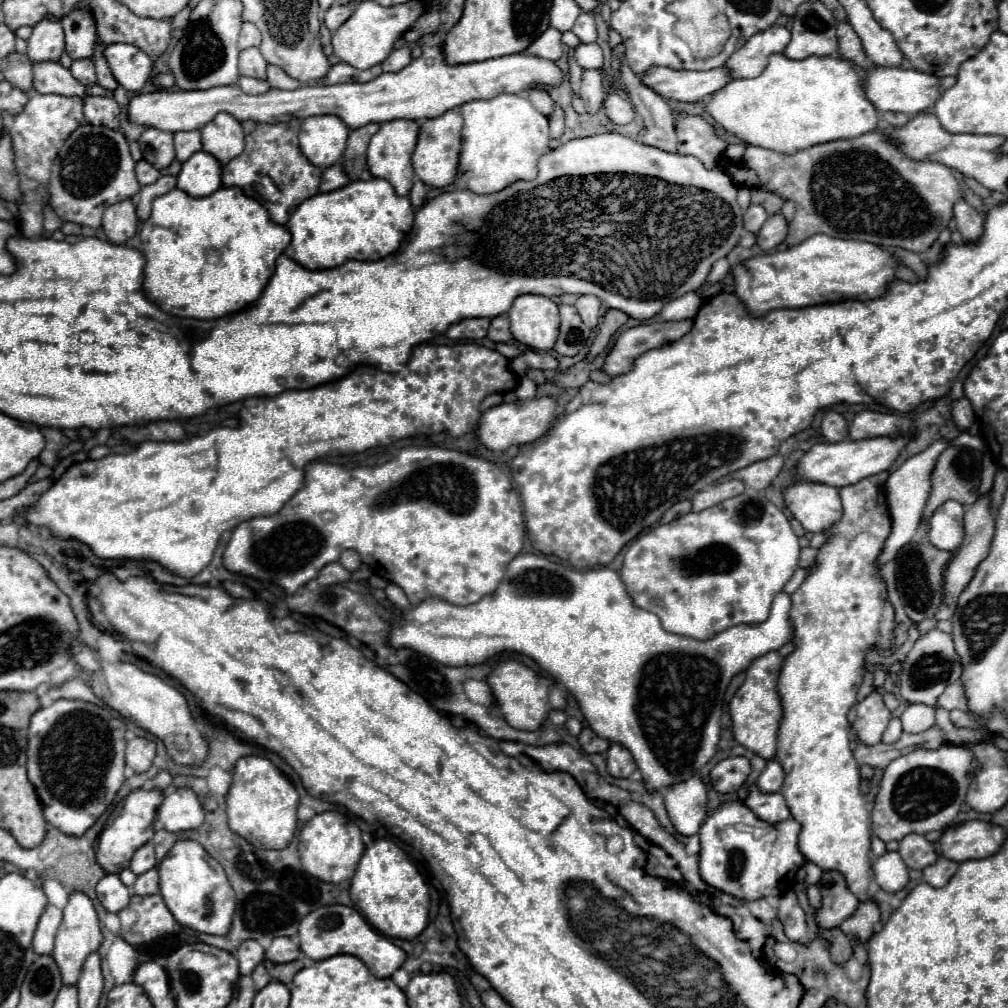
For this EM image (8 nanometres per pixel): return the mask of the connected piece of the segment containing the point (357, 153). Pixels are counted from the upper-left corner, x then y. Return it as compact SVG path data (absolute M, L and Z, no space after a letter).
M370 123L370 125L364 125L360 129L352 129L350 131L350 137L348 137L348 143L346 143L346 151L344 151L344 157L340 161L340 165L344 167L346 175L352 179L352 181L368 181L372 175L366 167L366 149L368 149L368 141L370 137L378 131L378 123Z

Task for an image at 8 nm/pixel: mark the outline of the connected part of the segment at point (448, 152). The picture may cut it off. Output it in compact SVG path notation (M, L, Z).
M450 109L440 117L424 119L424 123L420 123L418 143L412 155L412 167L422 183L430 187L438 187L438 189L454 183L458 173L458 157L462 151L460 131L462 131L462 115L458 109Z

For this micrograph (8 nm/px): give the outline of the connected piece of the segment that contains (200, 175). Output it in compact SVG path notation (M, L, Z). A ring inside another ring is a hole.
M198 151L182 163L180 173L176 175L176 187L190 197L206 197L222 187L220 173L220 163L206 151Z

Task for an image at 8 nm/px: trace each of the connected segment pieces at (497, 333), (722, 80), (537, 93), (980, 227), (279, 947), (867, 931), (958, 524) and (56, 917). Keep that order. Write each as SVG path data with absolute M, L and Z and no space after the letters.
M500 315L500 317L494 317L494 319L492 319L490 329L488 329L488 339L492 339L494 343L498 343L498 341L502 341L502 343L512 341L508 315Z
M654 67L642 79L658 95L674 101L702 101L732 81L726 67L710 71L674 71L666 67Z
M530 89L530 91L526 93L526 97L532 101L532 105L534 105L542 115L546 115L546 117L552 115L552 111L554 111L554 101L550 99L550 95L548 95L544 89Z
M964 201L956 203L954 219L956 219L958 231L960 231L964 243L974 243L974 241L978 241L982 237L982 233L984 233L984 219L968 203L964 203Z
M276 937L270 949L266 951L266 959L270 959L272 963L290 963L300 957L302 957L300 945L290 937Z
M866 901L866 903L860 903L860 905L858 905L856 913L854 913L850 919L846 919L846 921L840 925L840 929L842 929L850 939L866 945L868 939L870 939L872 933L874 933L872 927L874 927L878 921L880 921L880 909L878 909L878 905L876 905L874 901Z
M948 501L936 509L930 519L928 541L944 551L954 551L964 539L964 507L956 501Z
M48 905L38 921L34 939L32 939L32 949L36 955L50 955L54 949L54 937L58 931L58 925L62 921L62 909Z

